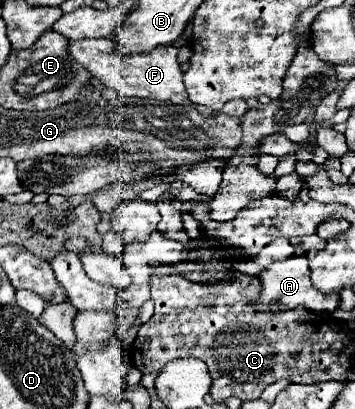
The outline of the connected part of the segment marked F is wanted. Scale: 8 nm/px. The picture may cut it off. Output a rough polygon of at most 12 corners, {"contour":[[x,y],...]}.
{"contour":[[110,39],[68,51],[118,95],[188,103],[174,45],[124,57]]}

